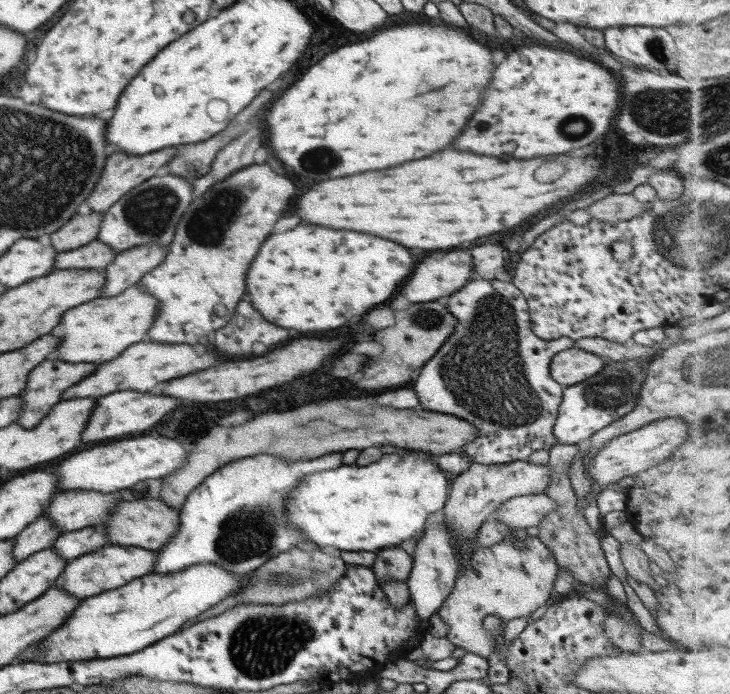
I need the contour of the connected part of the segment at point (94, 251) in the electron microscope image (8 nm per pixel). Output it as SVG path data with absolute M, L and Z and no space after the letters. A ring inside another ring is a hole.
M97 238L80 248L56 253L55 268L66 270L84 268L84 270L105 270L112 263L116 254L110 246L100 242Z

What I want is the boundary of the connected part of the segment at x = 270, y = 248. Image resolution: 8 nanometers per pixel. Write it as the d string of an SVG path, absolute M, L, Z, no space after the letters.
M302 224L270 236L260 246L246 274L246 292L264 320L288 330L324 332L344 326L354 316L362 316L390 298L412 268L414 258L396 242Z

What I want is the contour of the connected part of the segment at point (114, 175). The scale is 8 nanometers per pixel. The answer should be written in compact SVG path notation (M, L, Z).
M160 150L160 152L152 152L152 154L144 154L144 156L128 156L128 154L112 154L108 160L106 160L106 166L102 170L102 176L96 183L96 187L92 190L92 193L85 200L88 202L88 206L91 208L91 212L105 213L116 201L120 200L124 194L127 194L136 185L142 184L148 180L163 172L168 160L174 156L176 150Z

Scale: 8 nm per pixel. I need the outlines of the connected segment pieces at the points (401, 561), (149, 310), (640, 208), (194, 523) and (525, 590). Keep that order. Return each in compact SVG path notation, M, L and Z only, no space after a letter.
M392 547L376 553L377 558L370 568L378 585L386 585L389 581L407 581L413 560L402 548Z
M134 286L128 287L116 296L110 298L98 296L90 302L72 307L72 310L66 310L58 326L62 336L56 350L58 352L56 360L102 364L106 360L116 358L130 344L148 340L148 328L154 320L154 306L158 306L158 300L154 302L152 296L148 296L144 290L136 290Z
M631 193L610 194L588 206L588 214L594 220L610 225L640 216L652 207L651 202L638 201Z
M342 454L322 458L286 462L276 456L242 458L222 466L205 478L190 494L180 510L178 531L155 552L152 574L173 574L194 564L211 563L231 574L246 574L268 558L279 556L302 542L302 536L284 526L282 502L296 478L314 470L330 470L342 466Z
M527 537L523 542L523 550L515 548L513 542L506 539L490 548L478 547L471 555L469 564L460 572L453 591L437 611L450 625L446 637L456 647L488 658L494 649L494 637L482 625L486 616L497 616L504 623L525 618L550 598L560 569L550 550L537 537Z

